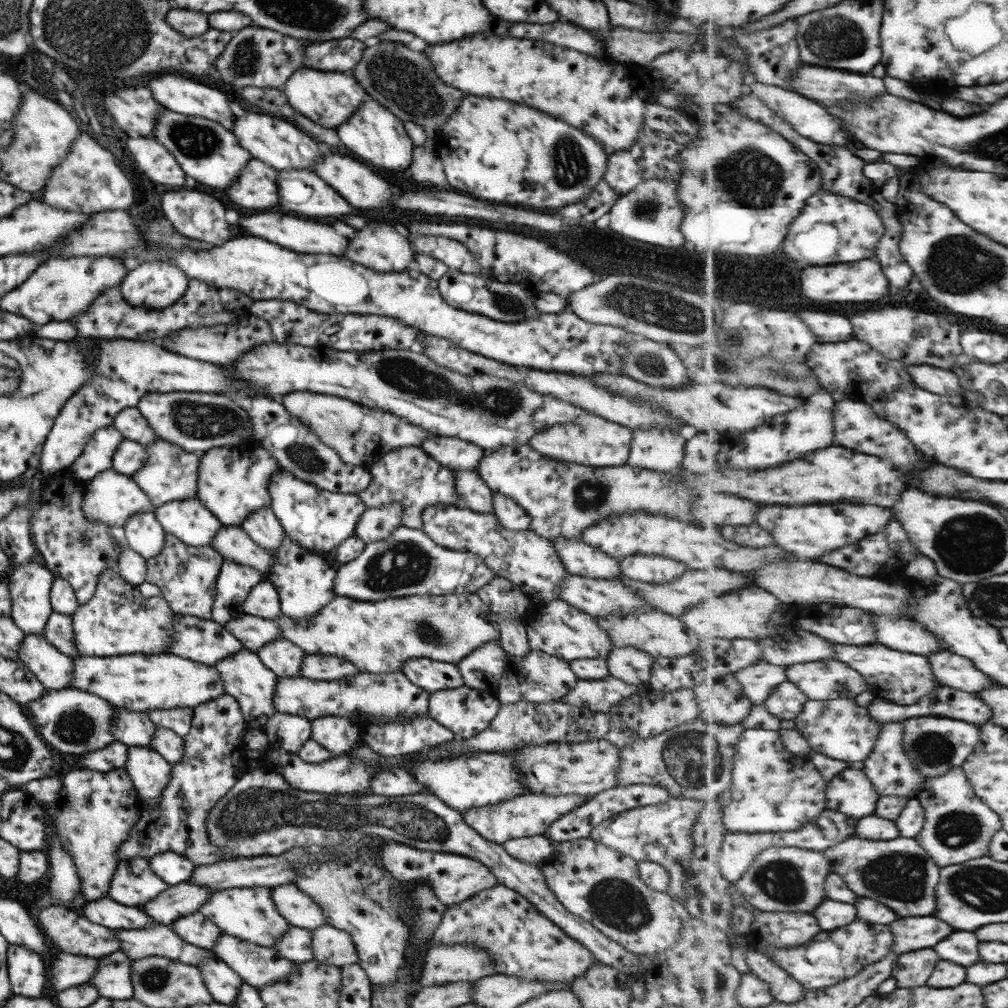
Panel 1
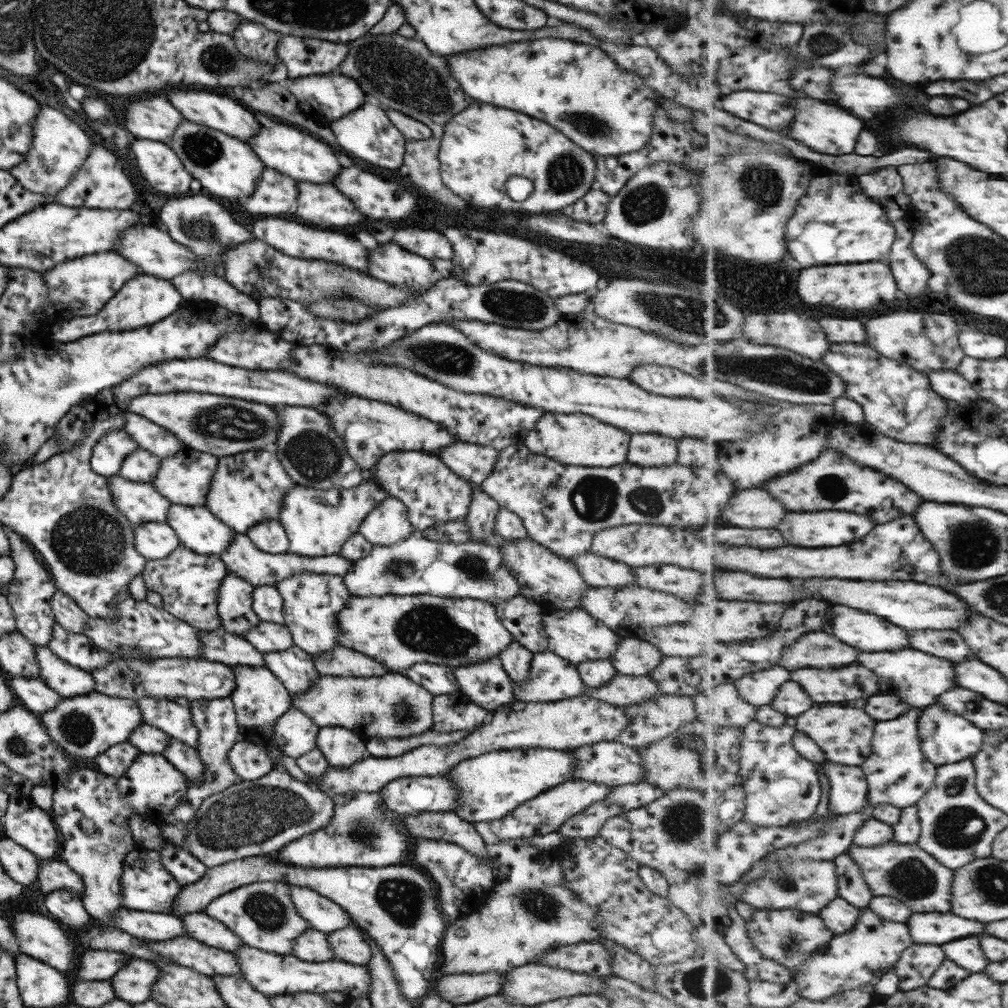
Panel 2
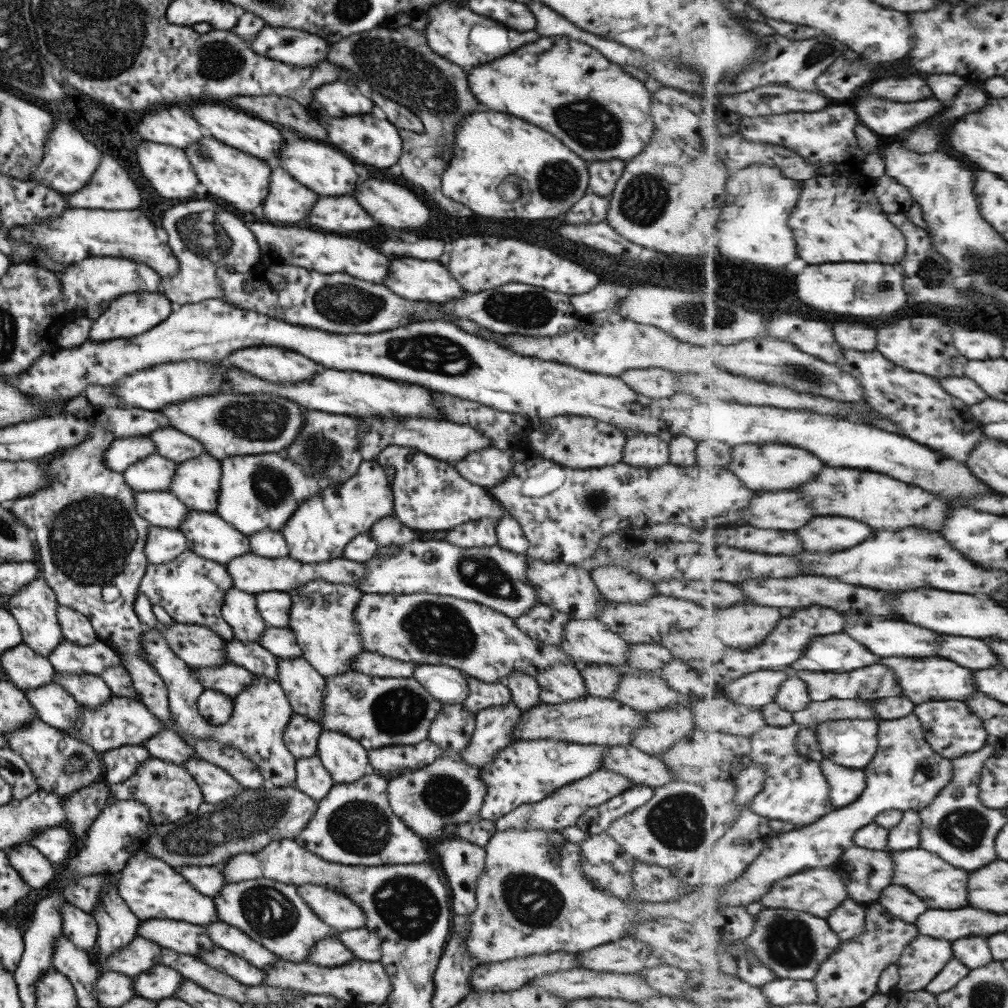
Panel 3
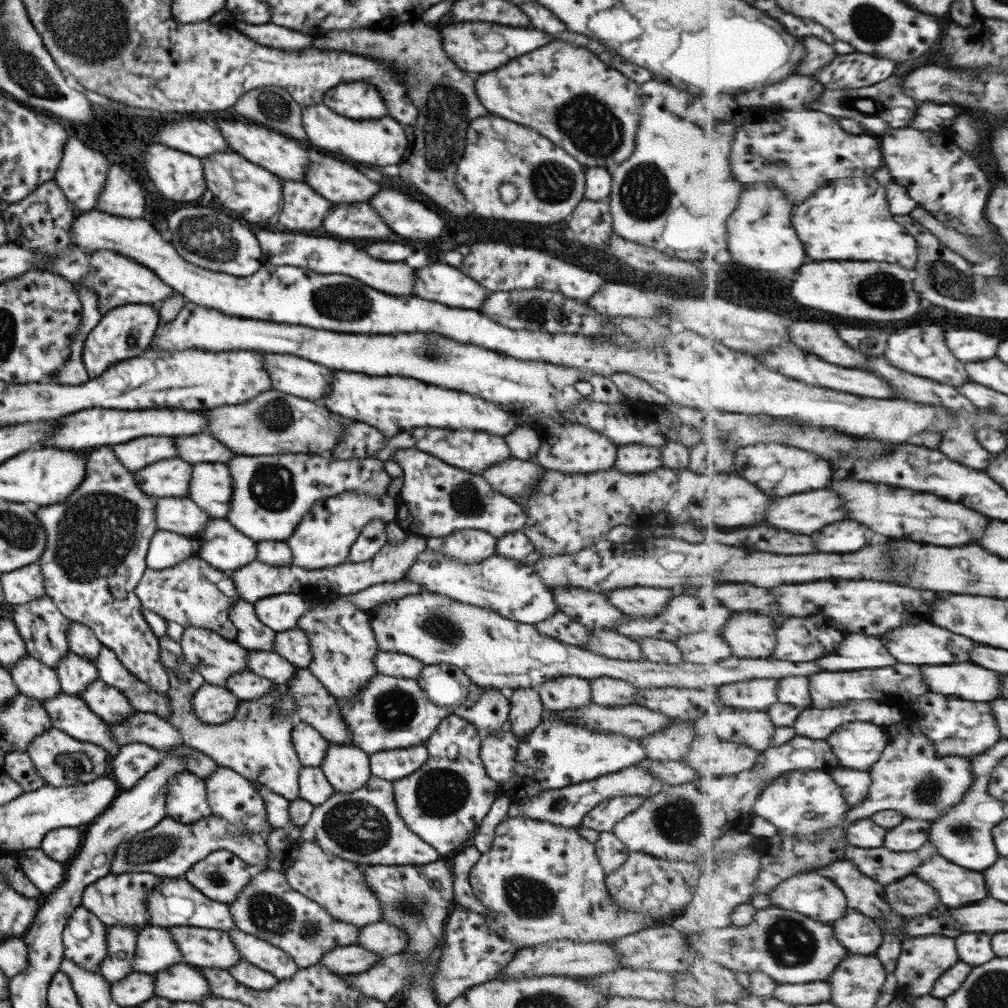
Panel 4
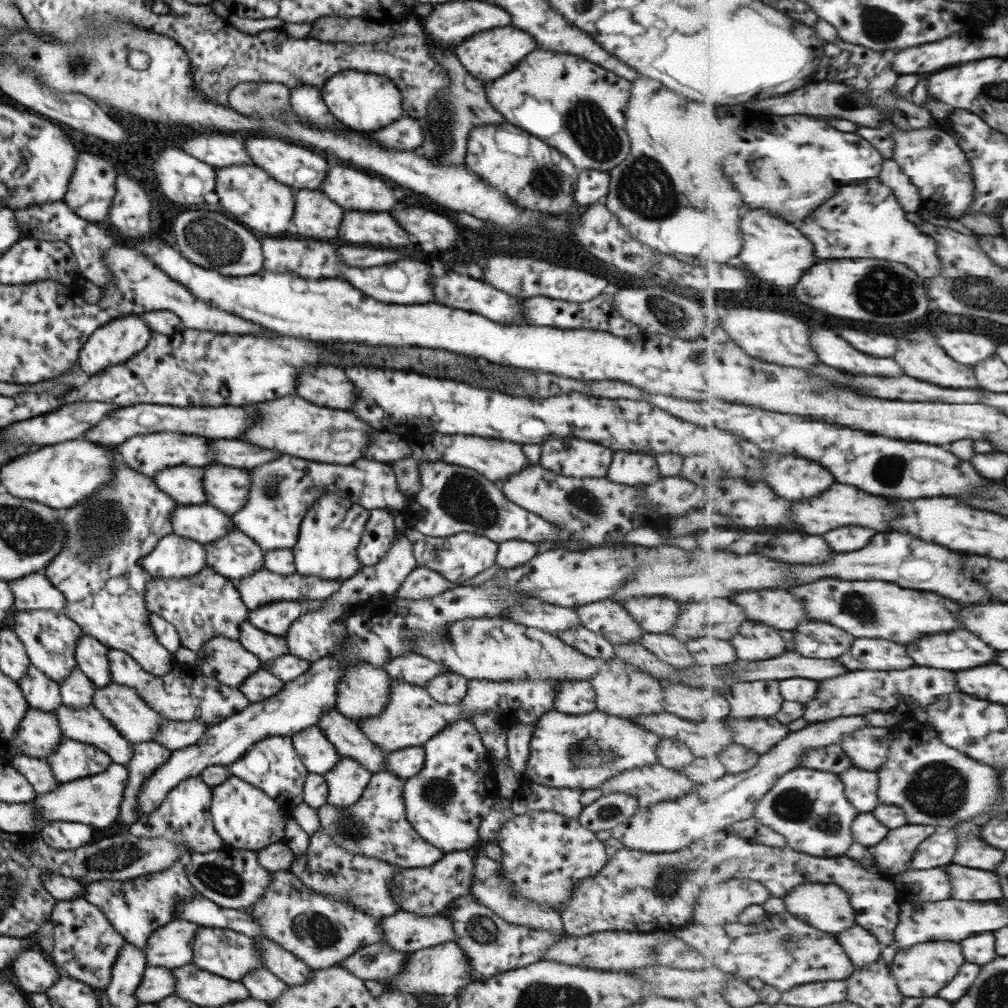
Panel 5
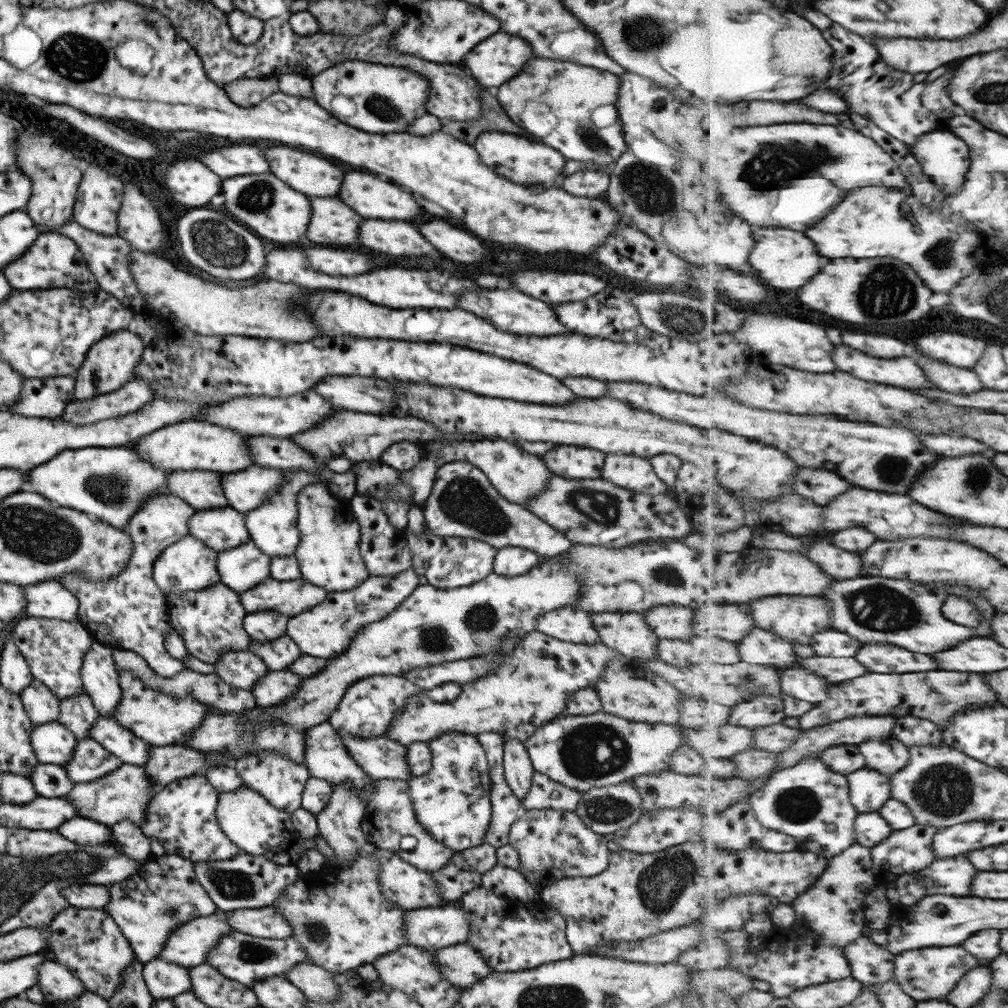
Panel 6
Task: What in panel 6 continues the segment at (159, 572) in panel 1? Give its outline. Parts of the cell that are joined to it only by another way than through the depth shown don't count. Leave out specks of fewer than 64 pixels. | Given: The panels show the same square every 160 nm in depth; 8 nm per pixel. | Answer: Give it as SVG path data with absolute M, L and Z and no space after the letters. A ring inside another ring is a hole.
M221 581L198 591L169 593L165 597L169 626L182 638L185 650L193 658L213 664L220 652L247 650L250 638L242 625L246 612L238 594Z

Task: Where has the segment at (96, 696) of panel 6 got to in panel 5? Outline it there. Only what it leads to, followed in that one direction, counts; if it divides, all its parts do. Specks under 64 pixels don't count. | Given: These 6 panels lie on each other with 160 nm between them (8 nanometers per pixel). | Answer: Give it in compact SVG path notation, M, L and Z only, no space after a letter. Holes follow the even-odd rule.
M81 635L74 648L74 659L79 670L89 678L95 688L107 686L110 674L107 660L109 648L92 636Z

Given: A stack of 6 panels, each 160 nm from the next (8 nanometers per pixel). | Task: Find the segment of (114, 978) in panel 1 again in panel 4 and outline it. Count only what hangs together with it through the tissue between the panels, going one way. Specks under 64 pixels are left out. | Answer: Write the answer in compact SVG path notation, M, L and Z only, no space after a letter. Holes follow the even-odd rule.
M183 962L153 973L152 977L153 994L159 998L198 1003L204 996L211 995L207 981L197 967Z

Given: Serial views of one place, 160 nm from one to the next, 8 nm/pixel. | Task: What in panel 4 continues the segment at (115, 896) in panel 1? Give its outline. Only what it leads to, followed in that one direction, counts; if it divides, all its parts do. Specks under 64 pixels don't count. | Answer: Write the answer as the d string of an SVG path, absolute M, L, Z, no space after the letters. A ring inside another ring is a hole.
M183 876L160 877L160 881L145 898L145 911L147 922L151 926L196 926L197 928L210 928L227 932L235 929L233 919L225 904L215 900L209 900Z

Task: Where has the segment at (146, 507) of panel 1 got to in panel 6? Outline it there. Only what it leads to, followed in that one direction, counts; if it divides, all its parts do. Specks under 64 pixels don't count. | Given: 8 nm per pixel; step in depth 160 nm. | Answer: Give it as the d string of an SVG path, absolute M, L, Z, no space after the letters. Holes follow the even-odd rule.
M229 506L196 510L187 524L188 534L215 552L235 548L250 540L245 528L244 513Z

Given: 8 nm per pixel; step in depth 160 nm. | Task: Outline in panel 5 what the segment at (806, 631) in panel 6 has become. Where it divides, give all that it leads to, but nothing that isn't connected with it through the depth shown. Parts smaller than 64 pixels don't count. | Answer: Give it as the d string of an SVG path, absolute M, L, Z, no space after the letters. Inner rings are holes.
M781 588L748 590L731 599L745 609L749 620L759 620L779 630L795 630L803 620L810 618L803 604Z

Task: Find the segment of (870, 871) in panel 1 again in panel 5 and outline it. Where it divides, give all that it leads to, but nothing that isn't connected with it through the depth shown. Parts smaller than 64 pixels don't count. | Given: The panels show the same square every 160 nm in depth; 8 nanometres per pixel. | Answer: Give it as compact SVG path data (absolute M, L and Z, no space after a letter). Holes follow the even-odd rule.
M960 864L946 865L953 886L953 898L957 900L999 900L1003 898L1001 880L995 872L985 872Z

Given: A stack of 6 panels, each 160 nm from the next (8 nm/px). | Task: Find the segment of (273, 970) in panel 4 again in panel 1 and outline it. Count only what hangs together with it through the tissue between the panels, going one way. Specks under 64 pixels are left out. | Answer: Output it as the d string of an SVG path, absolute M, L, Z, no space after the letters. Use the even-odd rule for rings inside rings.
M198 910L177 917L169 927L181 940L203 949L210 949L221 934L220 928L207 920Z

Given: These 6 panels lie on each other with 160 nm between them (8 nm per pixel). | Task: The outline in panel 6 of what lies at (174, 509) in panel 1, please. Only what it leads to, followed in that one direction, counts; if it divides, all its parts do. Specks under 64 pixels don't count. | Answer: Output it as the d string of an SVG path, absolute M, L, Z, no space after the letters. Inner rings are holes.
M251 540L238 544L235 548L228 548L216 552L217 572L219 580L237 594L253 588L269 577L270 556L263 554Z

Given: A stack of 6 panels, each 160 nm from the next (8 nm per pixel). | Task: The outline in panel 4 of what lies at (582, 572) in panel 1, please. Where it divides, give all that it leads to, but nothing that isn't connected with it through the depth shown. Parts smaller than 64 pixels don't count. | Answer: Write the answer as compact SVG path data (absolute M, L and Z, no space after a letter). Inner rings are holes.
M642 586L614 588L606 592L606 599L623 615L630 617L657 614L672 596L671 589Z

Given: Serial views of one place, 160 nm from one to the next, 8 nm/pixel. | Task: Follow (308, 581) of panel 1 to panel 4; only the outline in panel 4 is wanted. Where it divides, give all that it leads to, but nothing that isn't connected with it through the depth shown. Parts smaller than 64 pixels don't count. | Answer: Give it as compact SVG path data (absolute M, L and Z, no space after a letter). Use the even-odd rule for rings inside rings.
M350 595L324 596L324 605L313 605L296 622L308 638L311 651L306 666L315 678L337 699L348 699L376 674L373 657L378 651L368 616L350 603Z

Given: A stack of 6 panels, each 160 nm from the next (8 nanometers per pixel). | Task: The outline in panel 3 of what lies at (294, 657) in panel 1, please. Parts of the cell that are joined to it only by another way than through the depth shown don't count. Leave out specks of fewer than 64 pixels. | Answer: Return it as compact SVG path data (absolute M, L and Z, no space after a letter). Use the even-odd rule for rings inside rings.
M302 656L277 659L276 663L276 681L283 689L292 712L320 724L324 676L321 676Z

